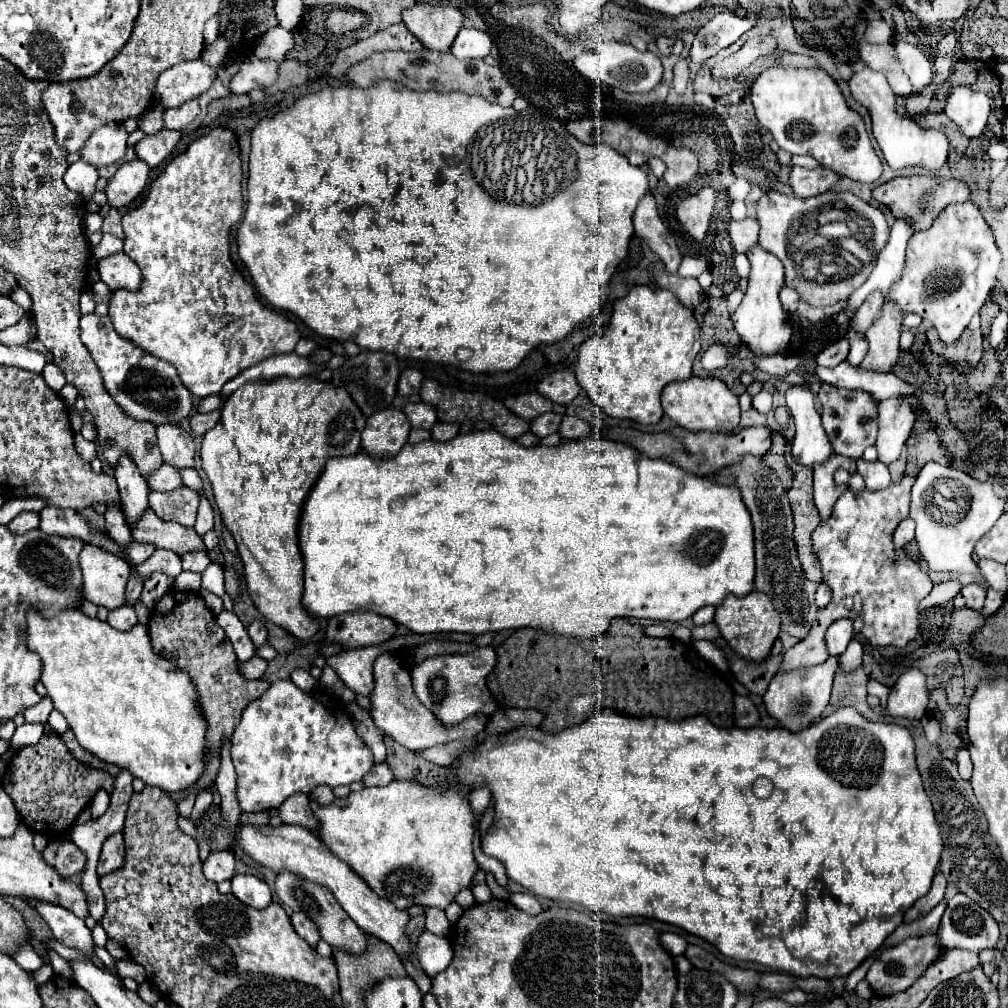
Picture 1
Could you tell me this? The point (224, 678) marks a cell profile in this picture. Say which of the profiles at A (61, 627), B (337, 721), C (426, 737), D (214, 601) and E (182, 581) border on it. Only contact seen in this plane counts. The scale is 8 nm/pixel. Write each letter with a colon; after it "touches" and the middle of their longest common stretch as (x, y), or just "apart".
A: touches (190, 678)
B: touches (245, 708)
C: apart
D: touches (205, 604)
E: touches (186, 592)

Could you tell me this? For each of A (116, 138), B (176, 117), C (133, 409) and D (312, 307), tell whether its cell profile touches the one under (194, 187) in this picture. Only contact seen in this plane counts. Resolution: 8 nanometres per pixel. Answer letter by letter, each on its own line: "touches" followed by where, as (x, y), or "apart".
A: apart
B: apart
C: touches (151, 354)
D: touches (240, 219)

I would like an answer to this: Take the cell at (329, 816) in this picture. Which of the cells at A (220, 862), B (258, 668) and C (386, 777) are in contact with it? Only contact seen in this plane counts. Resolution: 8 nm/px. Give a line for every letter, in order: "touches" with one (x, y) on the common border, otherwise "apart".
A: apart
B: apart
C: touches (380, 785)

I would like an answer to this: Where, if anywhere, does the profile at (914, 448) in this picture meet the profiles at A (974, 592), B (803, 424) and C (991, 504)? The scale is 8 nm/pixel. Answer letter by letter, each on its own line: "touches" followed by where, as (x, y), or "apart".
A: apart
B: apart
C: touches (929, 462)

